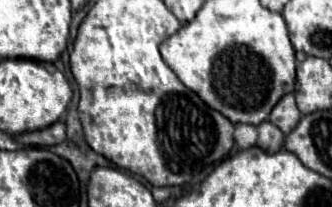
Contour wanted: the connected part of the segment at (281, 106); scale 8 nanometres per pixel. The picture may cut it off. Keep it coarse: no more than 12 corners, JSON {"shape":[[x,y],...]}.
{"shape":[[295,95],[275,105],[269,121],[285,135],[299,123]]}

